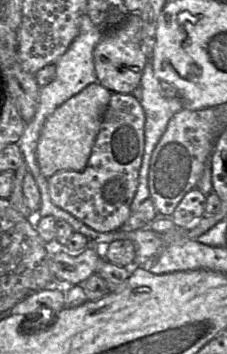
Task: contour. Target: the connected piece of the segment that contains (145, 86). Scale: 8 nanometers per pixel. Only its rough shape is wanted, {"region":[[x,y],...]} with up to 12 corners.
{"region":[[150,59],[143,69],[144,153],[130,205],[148,198],[149,164],[169,120],[183,106],[160,92]]}

